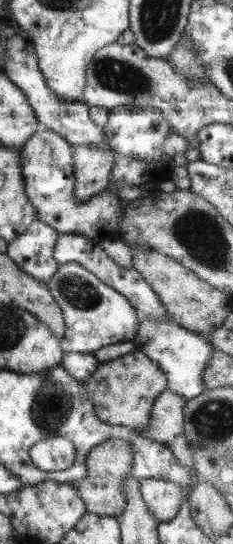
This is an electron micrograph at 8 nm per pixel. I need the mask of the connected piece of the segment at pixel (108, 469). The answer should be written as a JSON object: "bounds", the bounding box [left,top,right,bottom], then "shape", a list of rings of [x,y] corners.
{"bounds":[70,440,133,517],"shape":[[[108,440],[108,442],[98,444],[98,446],[90,452],[88,458],[86,458],[85,465],[87,475],[79,481],[74,481],[70,485],[77,490],[78,496],[84,501],[87,512],[97,514],[98,516],[115,517],[119,515],[125,505],[125,503],[121,501],[119,494],[121,482],[133,467],[132,452],[130,452],[128,442]]]}

